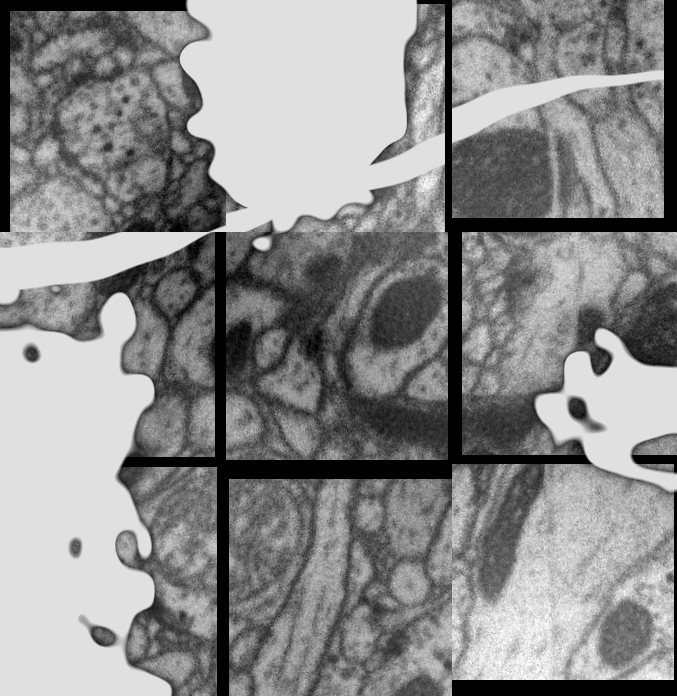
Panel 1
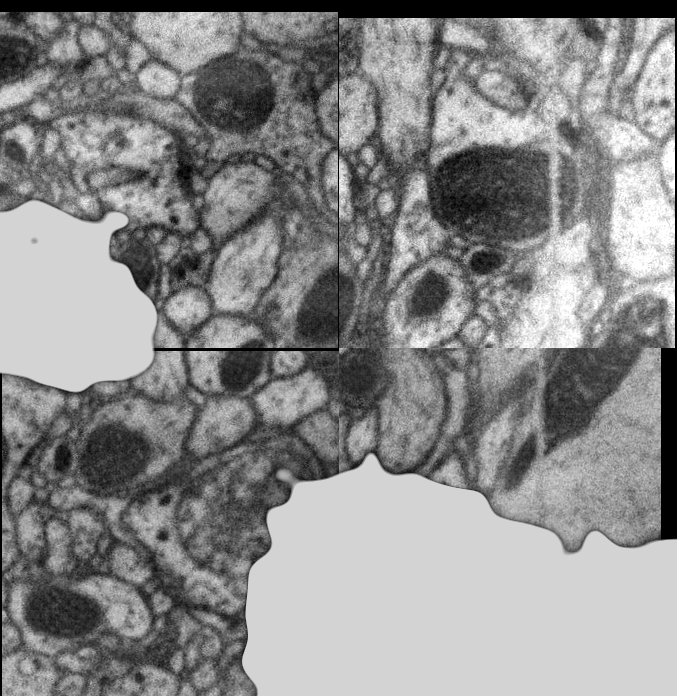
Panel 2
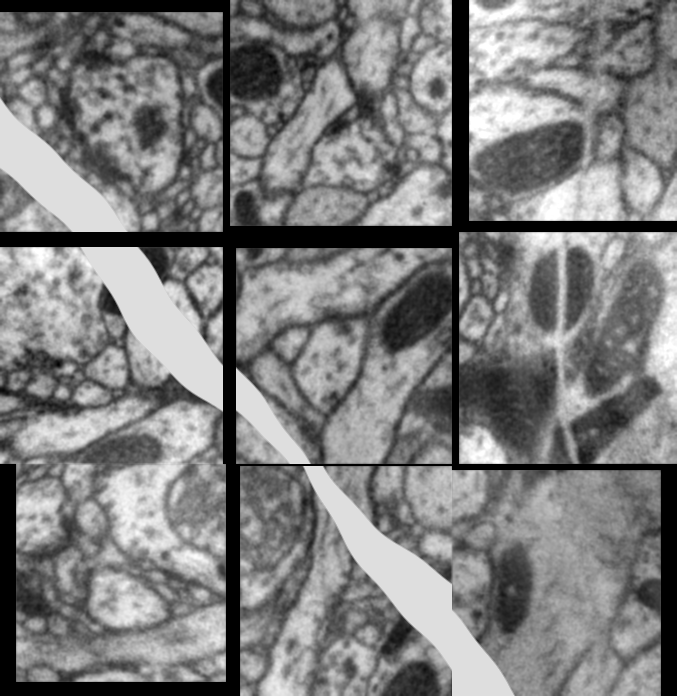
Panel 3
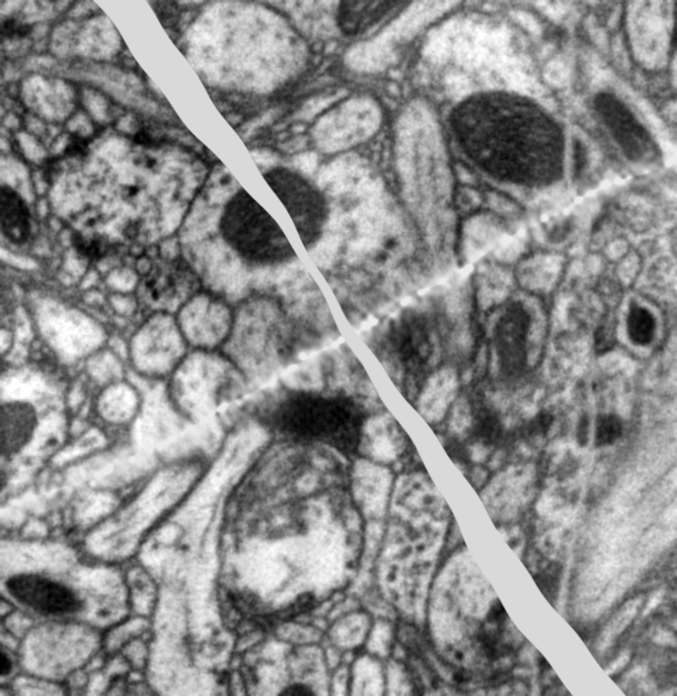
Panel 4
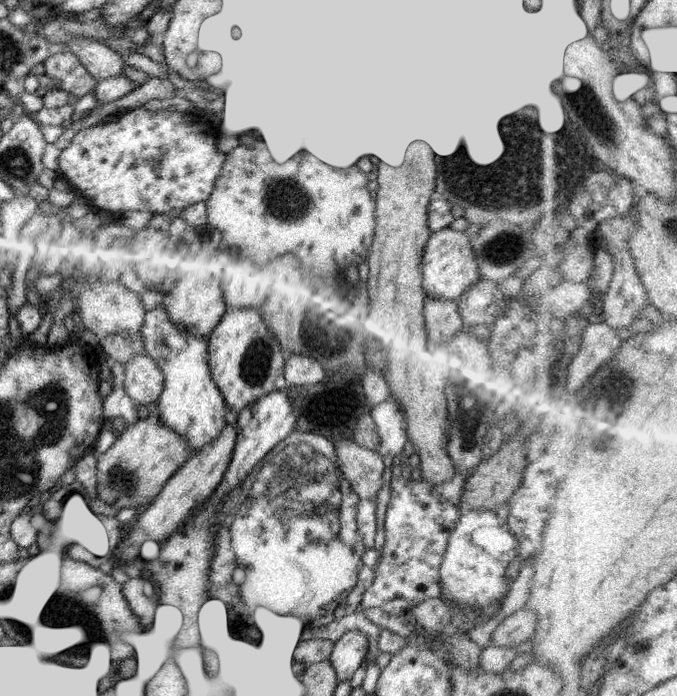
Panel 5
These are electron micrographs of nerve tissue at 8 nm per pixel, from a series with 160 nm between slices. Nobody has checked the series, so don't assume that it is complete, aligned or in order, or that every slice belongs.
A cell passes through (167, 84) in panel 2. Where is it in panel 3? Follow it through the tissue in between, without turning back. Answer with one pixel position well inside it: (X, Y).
(205, 122)

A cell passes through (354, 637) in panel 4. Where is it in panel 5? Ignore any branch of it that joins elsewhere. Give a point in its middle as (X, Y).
(349, 652)

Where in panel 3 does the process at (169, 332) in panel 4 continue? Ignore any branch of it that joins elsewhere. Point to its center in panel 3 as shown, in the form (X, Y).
(209, 285)

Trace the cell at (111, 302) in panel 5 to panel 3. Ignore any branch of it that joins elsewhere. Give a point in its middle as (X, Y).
(109, 368)

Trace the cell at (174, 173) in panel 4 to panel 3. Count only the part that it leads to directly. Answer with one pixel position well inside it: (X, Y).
(126, 115)

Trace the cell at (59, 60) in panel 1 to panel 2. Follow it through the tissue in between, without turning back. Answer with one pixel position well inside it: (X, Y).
(9, 97)

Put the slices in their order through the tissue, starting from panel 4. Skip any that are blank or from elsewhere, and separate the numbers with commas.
4, 5, 2, 1, 3

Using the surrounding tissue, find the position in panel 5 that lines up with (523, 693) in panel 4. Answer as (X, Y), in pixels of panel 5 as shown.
(558, 667)

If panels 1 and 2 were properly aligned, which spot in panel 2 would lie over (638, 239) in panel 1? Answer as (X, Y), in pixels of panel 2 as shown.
(610, 243)

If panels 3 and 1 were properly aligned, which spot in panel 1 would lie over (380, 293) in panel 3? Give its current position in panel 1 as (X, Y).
(341, 299)

